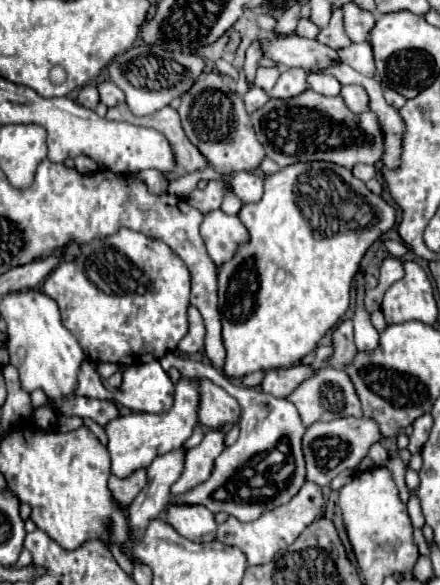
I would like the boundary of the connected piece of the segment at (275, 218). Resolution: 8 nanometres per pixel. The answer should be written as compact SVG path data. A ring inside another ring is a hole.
M326 161L288 165L266 177L264 195L260 201L242 205L238 217L250 233L250 241L240 243L234 257L222 263L218 271L218 309L222 317L222 339L226 347L224 373L228 377L242 377L258 369L292 367L302 357L312 353L318 341L348 311L352 283L360 271L360 261L368 247L396 225L396 209L382 197L372 195L366 183L356 179L346 167L342 167L340 177L338 167L340 165ZM362 195L372 203L380 221L368 229L354 231L356 227L366 227L370 219L370 215L362 215L364 209L360 211L360 207L366 203Z

